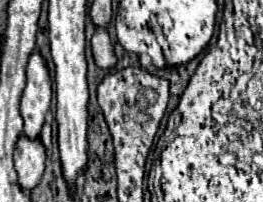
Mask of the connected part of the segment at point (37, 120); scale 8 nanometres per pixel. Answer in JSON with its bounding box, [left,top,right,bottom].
[21,51,51,139]

